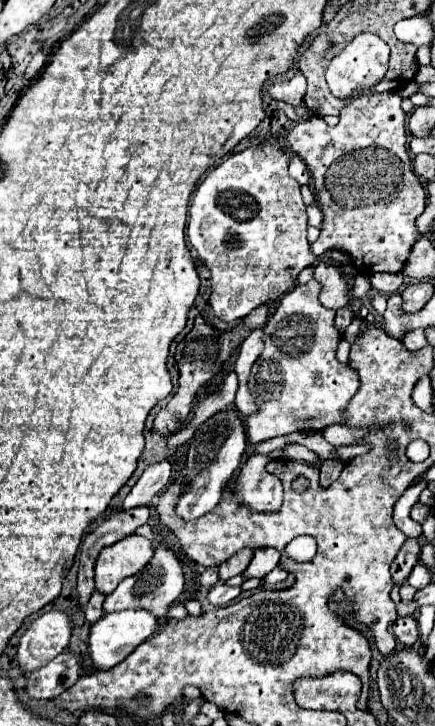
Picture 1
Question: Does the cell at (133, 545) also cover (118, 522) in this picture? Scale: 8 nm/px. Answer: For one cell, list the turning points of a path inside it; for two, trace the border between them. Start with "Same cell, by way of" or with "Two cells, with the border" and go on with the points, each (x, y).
Two cells, with the border (96, 590), (94, 576), (99, 553), (105, 547), (110, 547), (114, 542), (117, 543), (117, 541), (135, 534)

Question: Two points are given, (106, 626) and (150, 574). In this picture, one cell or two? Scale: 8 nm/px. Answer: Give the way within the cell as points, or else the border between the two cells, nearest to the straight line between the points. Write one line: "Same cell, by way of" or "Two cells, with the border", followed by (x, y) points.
Two cells, with the border (104, 614), (140, 607), (141, 609), (154, 612), (161, 623)

